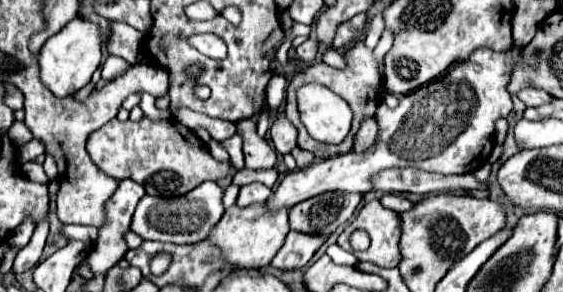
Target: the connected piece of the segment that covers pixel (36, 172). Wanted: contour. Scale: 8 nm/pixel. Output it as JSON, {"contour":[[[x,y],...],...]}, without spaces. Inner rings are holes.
{"contour":[[[36,162],[22,164],[22,174],[26,174],[26,178],[36,180],[36,182],[48,182],[48,178],[46,178],[46,174],[42,170],[42,164],[36,164]]]}

